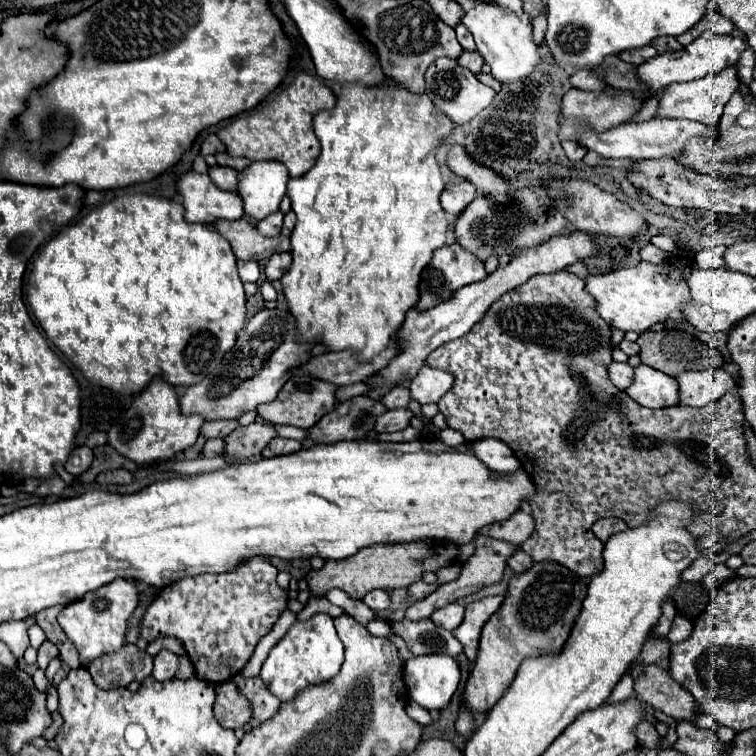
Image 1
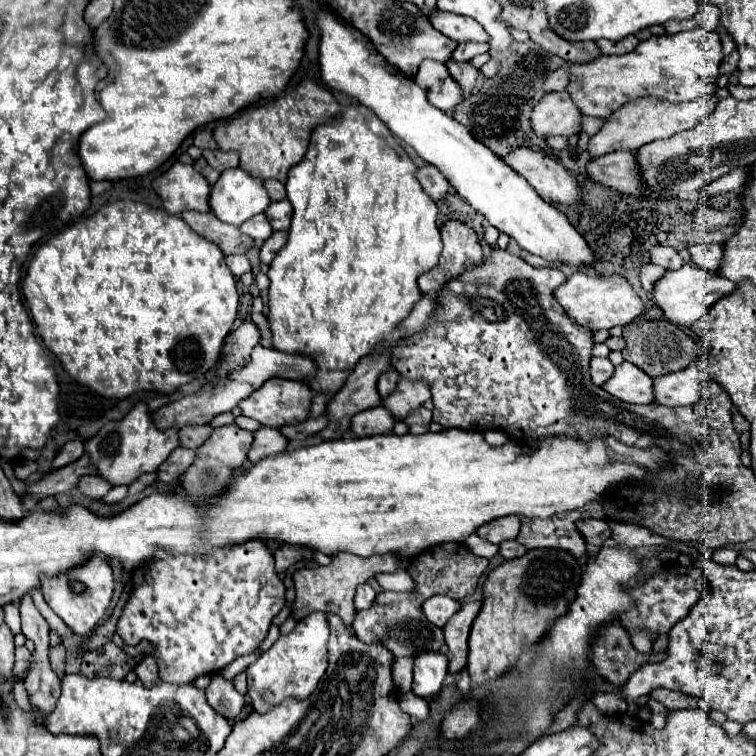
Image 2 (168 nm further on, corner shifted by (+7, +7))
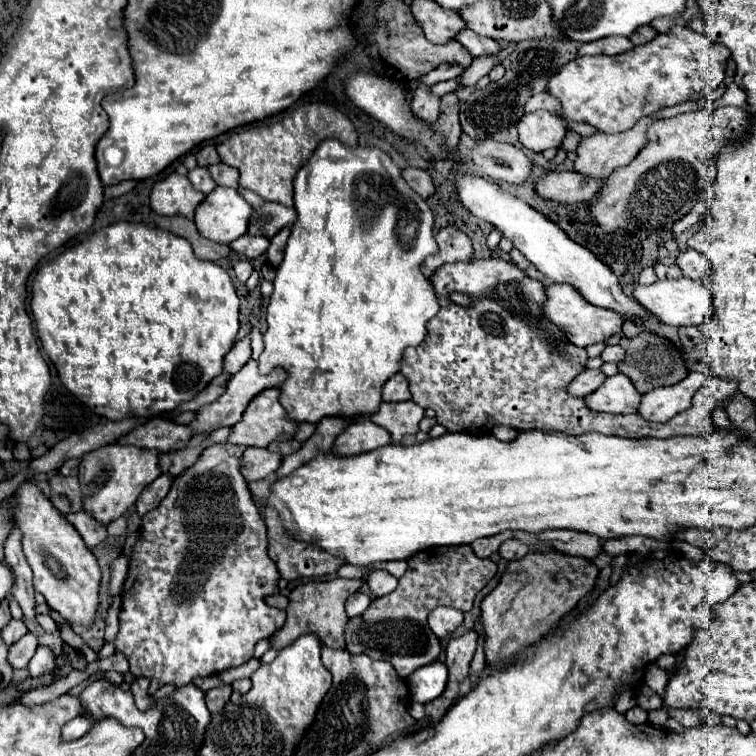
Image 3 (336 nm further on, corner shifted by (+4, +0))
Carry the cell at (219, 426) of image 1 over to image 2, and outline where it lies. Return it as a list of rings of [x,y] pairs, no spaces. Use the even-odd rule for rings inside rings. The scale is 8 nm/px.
[[[186,425],[180,429],[180,439],[182,439],[182,447],[190,447],[190,449],[198,449],[214,431],[214,427],[210,425]]]

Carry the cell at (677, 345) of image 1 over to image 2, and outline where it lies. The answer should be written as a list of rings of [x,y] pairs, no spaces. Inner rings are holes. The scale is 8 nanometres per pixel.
[[[634,319],[624,327],[626,347],[622,351],[624,361],[630,361],[638,365],[642,371],[646,371],[650,377],[660,377],[672,371],[686,369],[690,363],[694,363],[700,355],[700,345],[688,337],[678,325],[660,319],[660,321],[646,321],[646,319]]]

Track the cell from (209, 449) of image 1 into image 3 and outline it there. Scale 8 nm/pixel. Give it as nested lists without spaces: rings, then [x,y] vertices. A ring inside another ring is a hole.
[[[159,476],[153,484],[149,484],[149,486],[141,492],[141,496],[139,496],[137,504],[135,504],[139,516],[143,516],[143,514],[151,512],[153,508],[157,508],[157,504],[159,504],[159,502],[165,498],[165,494],[169,492],[171,482],[173,482],[171,476]]]

